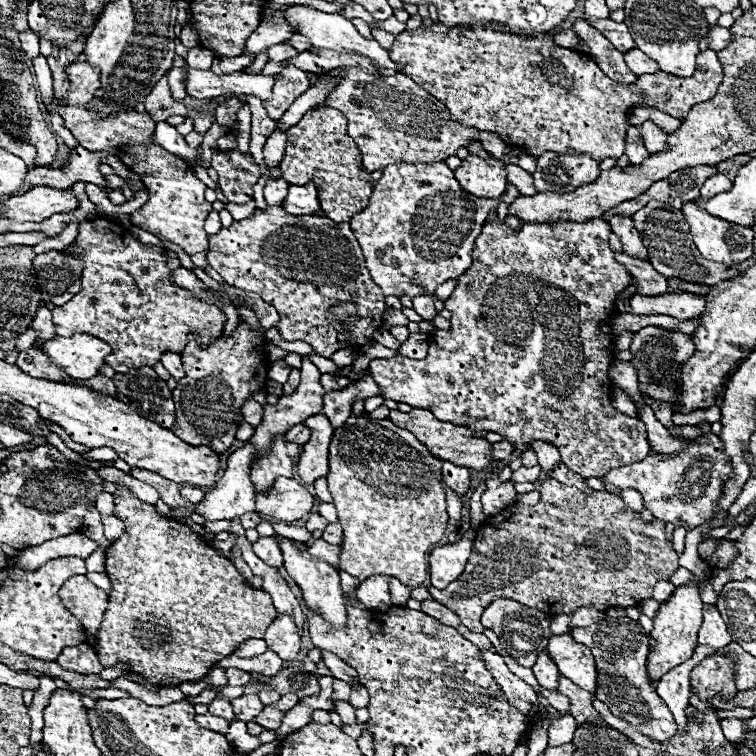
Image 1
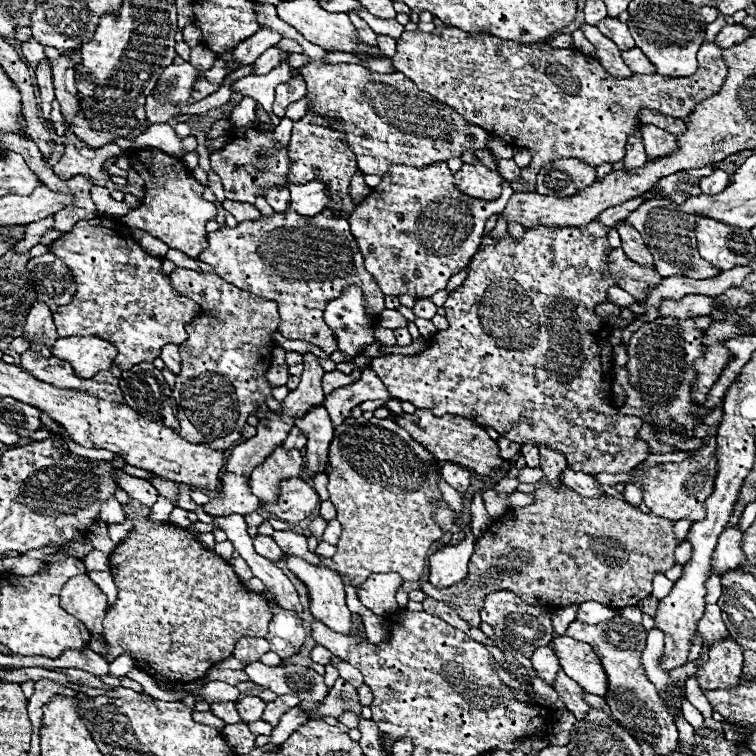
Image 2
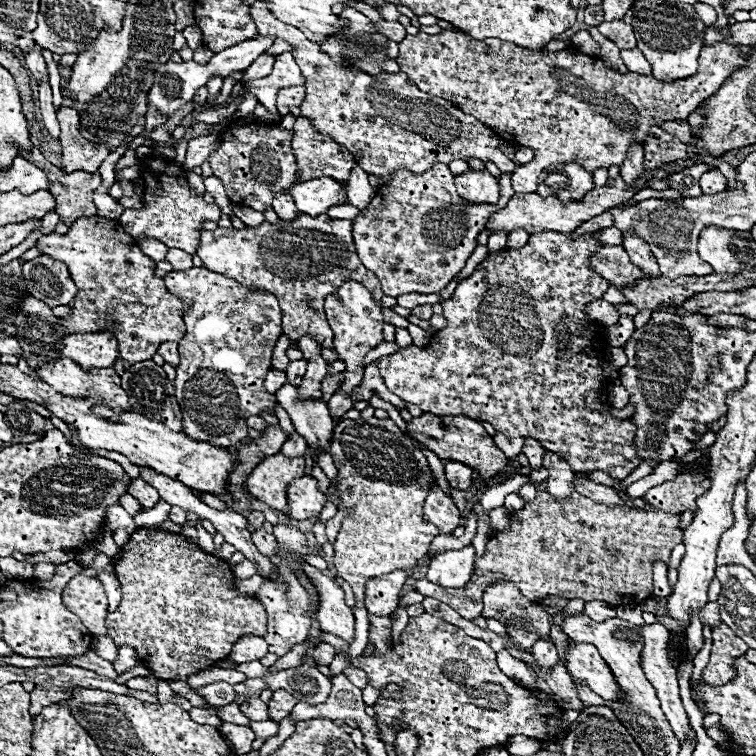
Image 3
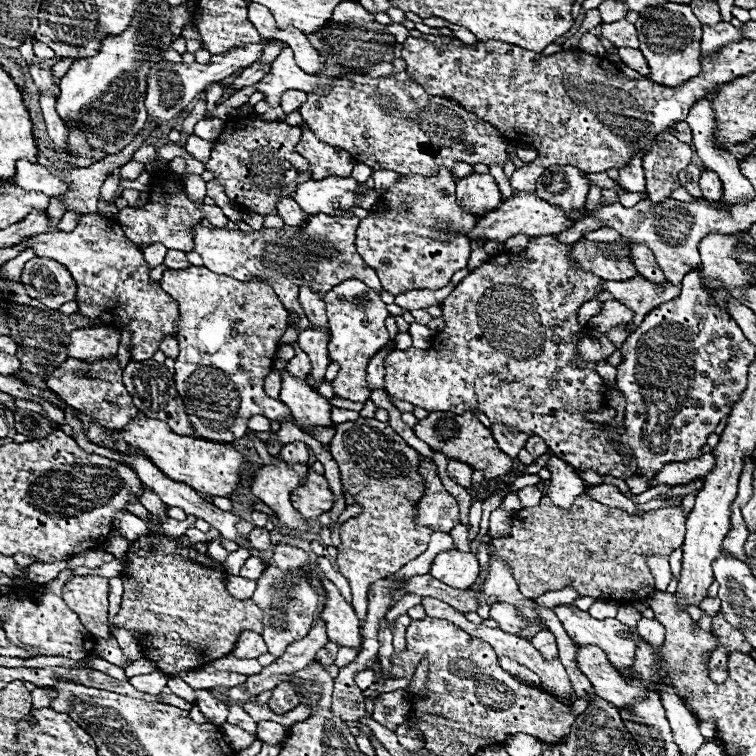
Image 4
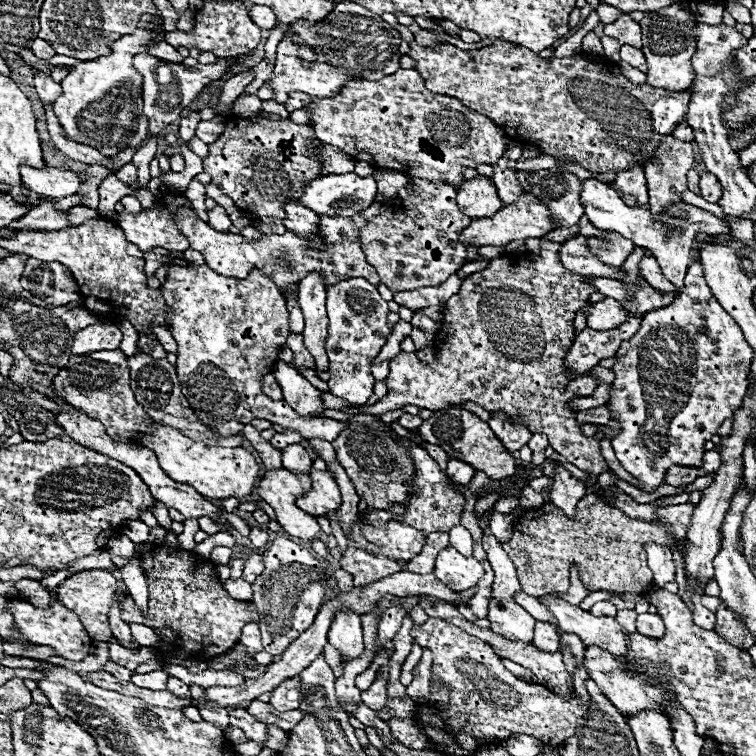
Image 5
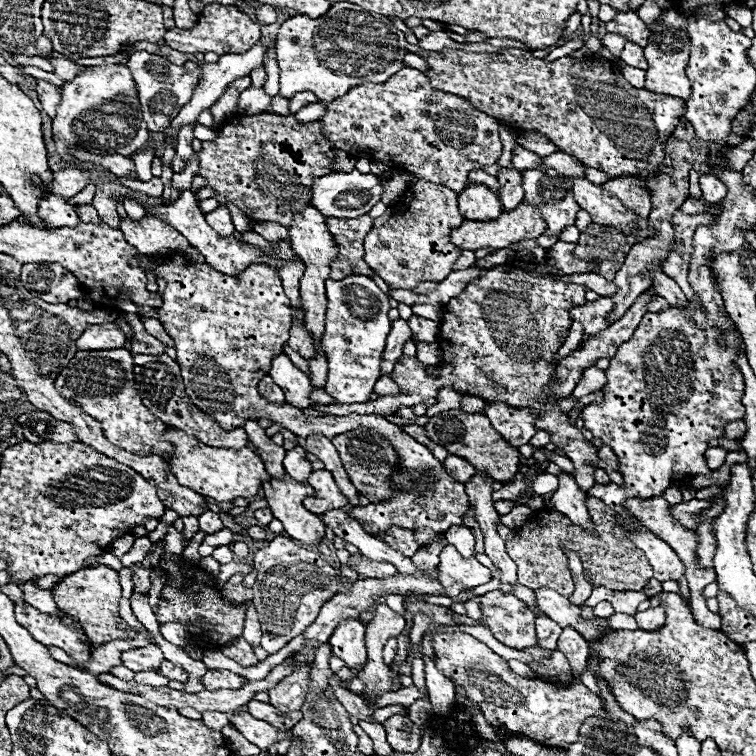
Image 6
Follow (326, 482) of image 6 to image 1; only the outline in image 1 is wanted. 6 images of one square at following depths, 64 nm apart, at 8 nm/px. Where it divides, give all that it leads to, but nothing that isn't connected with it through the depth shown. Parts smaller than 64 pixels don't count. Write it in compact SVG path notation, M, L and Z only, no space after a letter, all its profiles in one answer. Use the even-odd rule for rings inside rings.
M278 476L268 492L256 494L256 512L260 516L272 516L282 522L304 518L312 506L314 496L294 478Z

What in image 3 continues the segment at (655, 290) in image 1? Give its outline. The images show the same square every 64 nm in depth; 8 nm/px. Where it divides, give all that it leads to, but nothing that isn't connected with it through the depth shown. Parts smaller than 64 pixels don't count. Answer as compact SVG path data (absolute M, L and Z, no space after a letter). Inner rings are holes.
M602 246L592 258L592 266L598 274L602 274L602 278L610 280L614 286L620 288L634 286L640 278L654 278L634 266L622 246Z

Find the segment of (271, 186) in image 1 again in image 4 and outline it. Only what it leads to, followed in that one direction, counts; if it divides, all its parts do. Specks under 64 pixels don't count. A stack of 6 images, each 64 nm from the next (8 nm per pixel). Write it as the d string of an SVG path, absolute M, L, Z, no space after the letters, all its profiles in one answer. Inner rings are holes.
M280 198L278 204L276 204L276 208L278 208L278 216L288 226L300 226L302 218L308 218L308 214L292 198Z

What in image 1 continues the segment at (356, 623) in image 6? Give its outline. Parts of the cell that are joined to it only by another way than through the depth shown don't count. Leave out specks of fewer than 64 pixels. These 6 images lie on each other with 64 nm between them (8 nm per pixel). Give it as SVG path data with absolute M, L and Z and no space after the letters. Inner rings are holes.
M276 536L280 550L284 554L284 568L288 572L288 576L300 586L302 590L302 598L306 602L306 606L310 606L312 610L318 610L330 624L334 626L344 626L346 624L346 608L344 608L344 600L342 600L342 590L340 590L340 576L338 570L334 566L330 566L326 560L316 558L312 554L308 554L306 550L300 552L292 540Z

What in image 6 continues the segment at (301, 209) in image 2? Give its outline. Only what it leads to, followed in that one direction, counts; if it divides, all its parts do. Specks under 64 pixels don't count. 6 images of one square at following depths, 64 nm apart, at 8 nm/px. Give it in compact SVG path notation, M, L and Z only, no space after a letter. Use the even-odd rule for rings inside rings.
M358 170L352 172L332 172L328 176L316 178L312 184L312 198L310 198L310 206L318 208L320 214L338 214L338 216L358 216L358 214L368 214L370 208L380 202L380 194L382 194L382 184L378 180L378 176L374 174L360 174Z

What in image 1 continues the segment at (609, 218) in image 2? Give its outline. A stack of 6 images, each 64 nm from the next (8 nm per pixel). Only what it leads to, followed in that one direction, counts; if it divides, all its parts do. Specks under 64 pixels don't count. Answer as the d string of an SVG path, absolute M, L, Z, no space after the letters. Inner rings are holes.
M694 166L694 168L686 168L686 170L676 170L666 180L654 182L650 186L650 190L646 190L644 194L640 194L632 202L622 202L622 204L614 206L602 218L608 220L612 214L630 214L632 216L642 206L646 206L646 202L650 202L650 200L666 202L674 208L680 208L682 202L700 198L702 182L706 182L706 178L710 178L714 174L718 174L716 166Z

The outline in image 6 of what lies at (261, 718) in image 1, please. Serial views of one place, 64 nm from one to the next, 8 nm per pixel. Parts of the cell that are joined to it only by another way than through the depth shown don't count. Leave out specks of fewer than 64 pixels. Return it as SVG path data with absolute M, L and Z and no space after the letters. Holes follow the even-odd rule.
M310 664L298 666L294 674L278 682L274 690L268 690L270 704L274 704L280 712L300 710L304 704L304 696L308 692L308 672L310 672Z

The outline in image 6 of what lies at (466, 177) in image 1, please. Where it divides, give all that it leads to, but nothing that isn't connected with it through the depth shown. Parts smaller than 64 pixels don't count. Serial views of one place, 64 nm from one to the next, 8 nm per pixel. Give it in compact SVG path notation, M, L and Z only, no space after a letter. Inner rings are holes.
M468 184L458 194L458 208L466 220L494 220L502 214L500 198L484 184Z

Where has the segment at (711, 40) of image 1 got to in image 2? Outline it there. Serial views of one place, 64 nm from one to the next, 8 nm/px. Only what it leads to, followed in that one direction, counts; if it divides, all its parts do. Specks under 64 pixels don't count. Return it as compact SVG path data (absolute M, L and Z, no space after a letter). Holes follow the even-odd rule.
M732 24L732 26L724 26L718 34L716 34L716 44L720 48L728 48L732 44L742 42L744 38L748 38L750 32L746 28L742 28L740 24Z

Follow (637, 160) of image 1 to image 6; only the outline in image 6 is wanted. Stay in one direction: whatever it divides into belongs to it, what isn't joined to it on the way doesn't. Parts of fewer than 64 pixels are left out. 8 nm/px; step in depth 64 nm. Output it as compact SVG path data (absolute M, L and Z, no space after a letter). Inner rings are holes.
M636 176L612 178L602 186L604 186L604 190L616 194L626 208L638 210L640 218L648 216L648 212L650 212L650 194L646 192L644 184Z

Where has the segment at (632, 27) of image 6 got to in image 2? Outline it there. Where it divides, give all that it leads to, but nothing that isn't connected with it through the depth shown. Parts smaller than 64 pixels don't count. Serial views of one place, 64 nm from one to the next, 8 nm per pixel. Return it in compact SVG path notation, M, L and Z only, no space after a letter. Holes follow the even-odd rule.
M604 18L596 24L596 28L606 34L606 38L610 38L620 50L630 50L634 48L634 38L630 36L630 30L624 22L616 20L616 18Z

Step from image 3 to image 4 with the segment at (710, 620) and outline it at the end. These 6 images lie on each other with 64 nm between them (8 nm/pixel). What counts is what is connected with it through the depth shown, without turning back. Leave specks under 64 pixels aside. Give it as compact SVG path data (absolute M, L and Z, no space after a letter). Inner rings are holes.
M718 597L716 598L704 598L700 602L700 610L706 614L706 616L715 617L721 609L721 601Z

